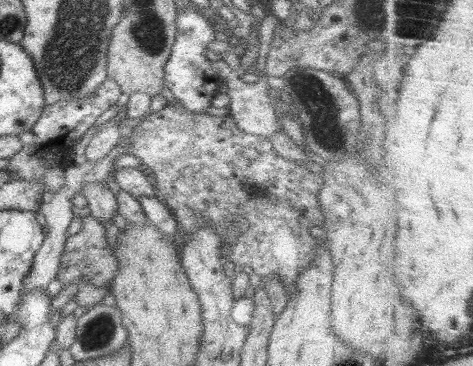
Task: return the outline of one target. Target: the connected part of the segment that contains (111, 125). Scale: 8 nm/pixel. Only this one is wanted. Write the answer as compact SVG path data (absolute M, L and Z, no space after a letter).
M125 106L118 110L118 113L111 120L104 122L97 127L93 137L84 143L86 158L96 161L103 158L109 151L120 142L123 136L119 131L119 122L127 118Z

